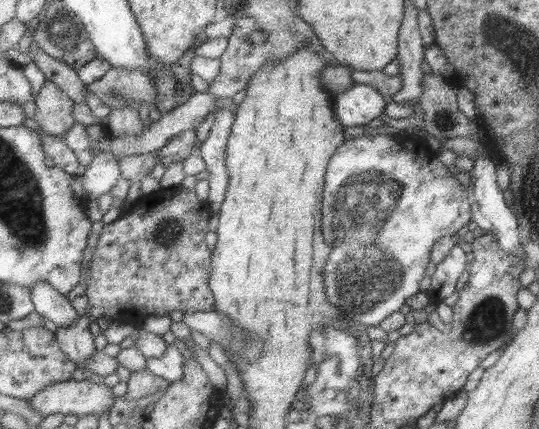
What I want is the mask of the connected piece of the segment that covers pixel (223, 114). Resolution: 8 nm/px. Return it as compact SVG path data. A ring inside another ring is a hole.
M225 108L215 109L213 124L206 139L196 151L204 160L204 170L208 172L209 195L205 202L209 205L210 212L215 214L220 210L227 189L228 170L225 166L225 149L233 121L234 113Z

